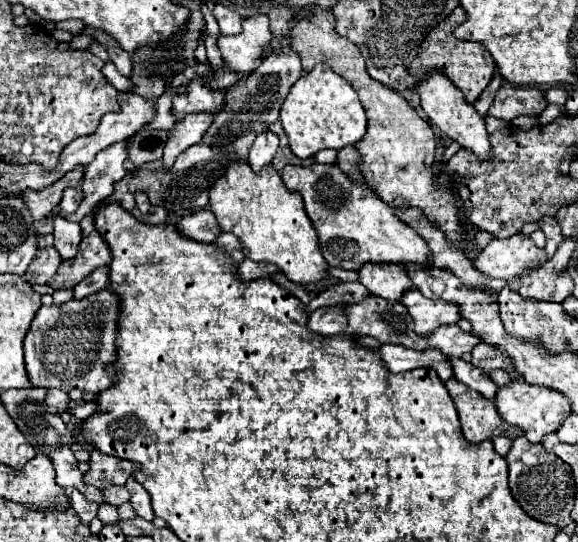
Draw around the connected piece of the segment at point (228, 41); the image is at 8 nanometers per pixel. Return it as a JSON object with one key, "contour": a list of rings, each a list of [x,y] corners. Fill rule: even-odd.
{"contour":[[[252,16],[242,22],[238,36],[220,36],[218,48],[224,58],[224,66],[236,70],[240,76],[250,74],[262,62],[262,52],[268,46],[272,34],[268,28],[268,16]]]}

